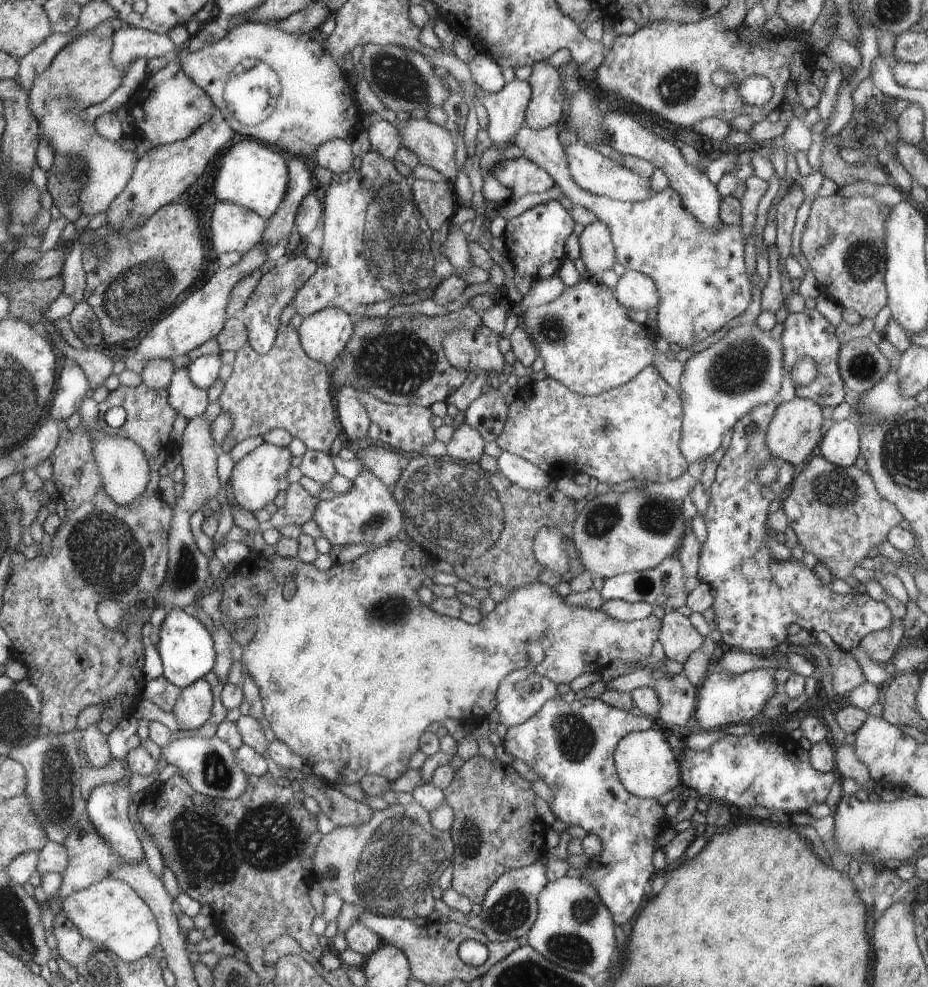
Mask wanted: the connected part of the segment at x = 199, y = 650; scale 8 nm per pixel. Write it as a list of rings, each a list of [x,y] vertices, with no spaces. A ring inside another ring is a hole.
[[[176,607],[165,616],[160,626],[157,651],[162,660],[164,678],[181,689],[204,678],[207,672],[214,670],[218,660],[214,636],[200,621]]]

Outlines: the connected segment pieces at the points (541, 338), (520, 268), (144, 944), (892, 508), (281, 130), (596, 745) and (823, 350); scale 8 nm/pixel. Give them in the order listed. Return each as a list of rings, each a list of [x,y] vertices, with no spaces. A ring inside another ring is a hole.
[[[588,276],[581,277],[573,286],[567,286],[551,302],[528,307],[520,315],[520,324],[524,325],[537,353],[543,358],[547,376],[581,395],[596,396],[630,382],[652,365],[658,352],[661,352],[656,349],[657,333],[652,326],[635,321],[628,314],[628,309],[619,303],[612,288],[606,288],[600,281],[596,282],[595,278]]]
[[[557,200],[547,201],[546,204],[536,205],[519,216],[508,220],[499,245],[507,253],[509,260],[513,264],[513,268],[518,274],[521,274],[524,279],[533,281],[534,283],[542,282],[542,280],[552,278],[558,272],[558,268],[562,266],[562,262],[566,258],[566,252],[563,249],[564,243],[568,236],[572,234],[572,230],[574,230],[574,220],[566,212],[566,208]]]
[[[120,879],[99,883],[70,893],[61,902],[61,911],[87,939],[100,943],[124,962],[131,963],[153,952],[160,941],[160,926],[144,898]]]
[[[818,453],[800,470],[784,499],[782,510],[804,551],[811,552],[836,578],[844,579],[858,566],[870,548],[883,544],[890,530],[902,522],[902,512],[878,491],[871,475],[854,465],[836,466]]]
[[[242,23],[232,29],[227,31],[227,35],[219,40],[217,43],[205,46],[202,50],[196,52],[190,52],[186,45],[181,48],[178,48],[174,53],[169,57],[170,60],[176,60],[180,65],[181,69],[197,84],[200,85],[200,88],[208,94],[212,99],[212,102],[215,104],[215,108],[220,110],[223,115],[224,120],[230,124],[233,131],[236,131],[238,134],[241,134],[243,137],[255,138],[256,141],[267,142],[270,146],[276,146],[277,149],[283,150],[285,153],[288,153],[292,157],[302,157],[304,160],[313,160],[315,156],[316,149],[320,148],[325,142],[333,141],[336,139],[342,139],[345,141],[350,140],[358,120],[360,120],[360,112],[358,112],[358,106],[352,106],[356,102],[354,98],[354,88],[353,84],[350,84],[346,80],[346,76],[342,74],[342,70],[338,68],[338,62],[336,58],[332,56],[331,51],[327,50],[327,43],[323,40],[324,34],[316,35],[312,37],[310,34],[295,35],[288,34],[286,31],[281,31],[279,28],[276,28],[272,25],[263,25],[262,23]],[[256,64],[264,64],[266,68],[270,68],[276,76],[278,76],[278,82],[280,83],[280,92],[278,96],[270,98],[266,96],[268,92],[268,80],[252,80],[252,66]]]
[[[571,696],[563,697],[562,699],[554,697],[553,699],[548,700],[548,702],[546,702],[546,704],[544,704],[544,706],[542,706],[534,716],[531,716],[526,720],[526,722],[519,724],[518,726],[508,727],[507,733],[502,740],[503,746],[505,746],[506,750],[512,754],[514,758],[519,758],[520,760],[527,762],[528,766],[539,775],[539,778],[542,778],[550,787],[554,793],[554,801],[550,806],[552,807],[555,817],[558,817],[558,820],[562,820],[562,822],[566,822],[569,826],[581,826],[586,830],[586,832],[597,834],[600,837],[600,840],[602,840],[603,850],[600,852],[600,856],[590,857],[588,866],[581,870],[584,872],[584,875],[580,878],[584,882],[590,883],[597,891],[599,891],[599,894],[603,897],[604,904],[611,909],[611,913],[614,915],[616,922],[619,922],[621,925],[626,923],[626,920],[628,920],[628,918],[638,910],[638,906],[640,906],[642,900],[644,900],[644,886],[648,884],[648,880],[650,880],[650,876],[652,876],[652,872],[654,872],[654,864],[652,864],[654,842],[656,842],[658,834],[662,832],[662,828],[668,826],[668,824],[664,824],[664,808],[658,804],[658,800],[641,799],[626,790],[625,786],[622,784],[622,780],[619,778],[614,761],[615,749],[618,747],[619,742],[622,741],[628,733],[631,733],[632,731],[647,731],[651,728],[650,726],[652,726],[652,718],[644,718],[644,714],[643,718],[636,718],[633,713],[630,715],[627,711],[623,711],[617,707],[612,707],[604,703],[601,699],[584,697],[583,699],[578,700],[572,699]]]
[[[804,309],[801,313],[791,313],[784,320],[784,330],[779,342],[783,346],[784,370],[791,371],[799,358],[809,356],[818,365],[818,374],[808,386],[796,387],[795,394],[803,399],[812,399],[820,406],[836,408],[844,401],[844,379],[839,371],[839,348],[842,339],[835,332],[835,326],[818,311],[818,309]]]

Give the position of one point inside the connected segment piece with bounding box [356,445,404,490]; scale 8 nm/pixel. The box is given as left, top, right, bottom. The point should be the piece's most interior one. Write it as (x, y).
(385, 463)

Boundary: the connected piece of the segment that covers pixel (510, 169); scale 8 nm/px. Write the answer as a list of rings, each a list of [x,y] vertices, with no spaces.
[[[524,156],[498,161],[489,172],[504,188],[510,190],[510,200],[517,200],[532,192],[540,194],[552,188],[555,181],[543,167]]]

